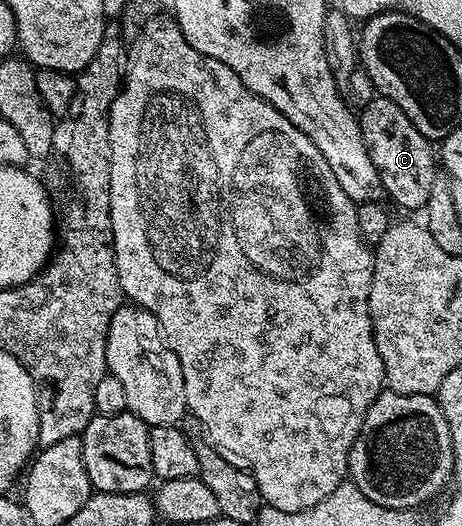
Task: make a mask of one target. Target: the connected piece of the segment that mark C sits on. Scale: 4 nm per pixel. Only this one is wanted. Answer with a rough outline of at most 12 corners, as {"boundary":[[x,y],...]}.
{"boundary":[[395,101],[360,108],[382,192],[405,213],[427,205],[434,144]]}

